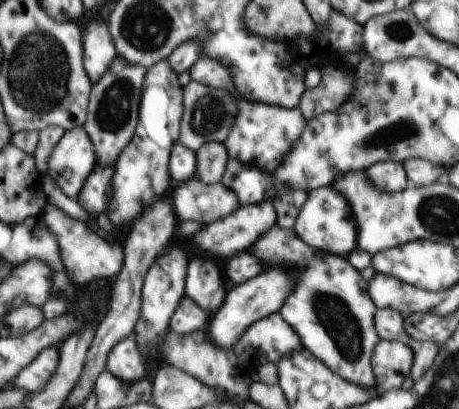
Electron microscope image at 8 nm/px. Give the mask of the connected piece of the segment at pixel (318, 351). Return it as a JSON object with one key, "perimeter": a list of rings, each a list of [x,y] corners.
{"perimeter":[[[273,226],[248,250],[274,268],[304,268],[306,274],[298,278],[296,290],[280,310],[282,318],[296,330],[301,344],[334,374],[365,389],[376,390],[377,382],[371,358],[376,343],[381,339],[375,328],[377,306],[369,295],[368,284],[340,255],[322,256],[320,250],[304,244],[295,230]]]}

